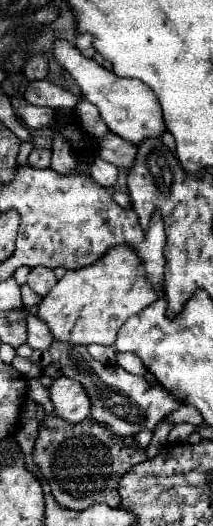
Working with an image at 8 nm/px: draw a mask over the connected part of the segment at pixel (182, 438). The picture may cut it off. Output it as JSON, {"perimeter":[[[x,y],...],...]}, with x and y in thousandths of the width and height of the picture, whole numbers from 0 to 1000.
{"perimeter":[[[831,804],[831,808],[812,808],[812,816],[793,819],[793,842],[878,842],[878,831],[906,823],[906,819],[925,819],[925,812],[915,808],[897,808],[897,804]]]}

